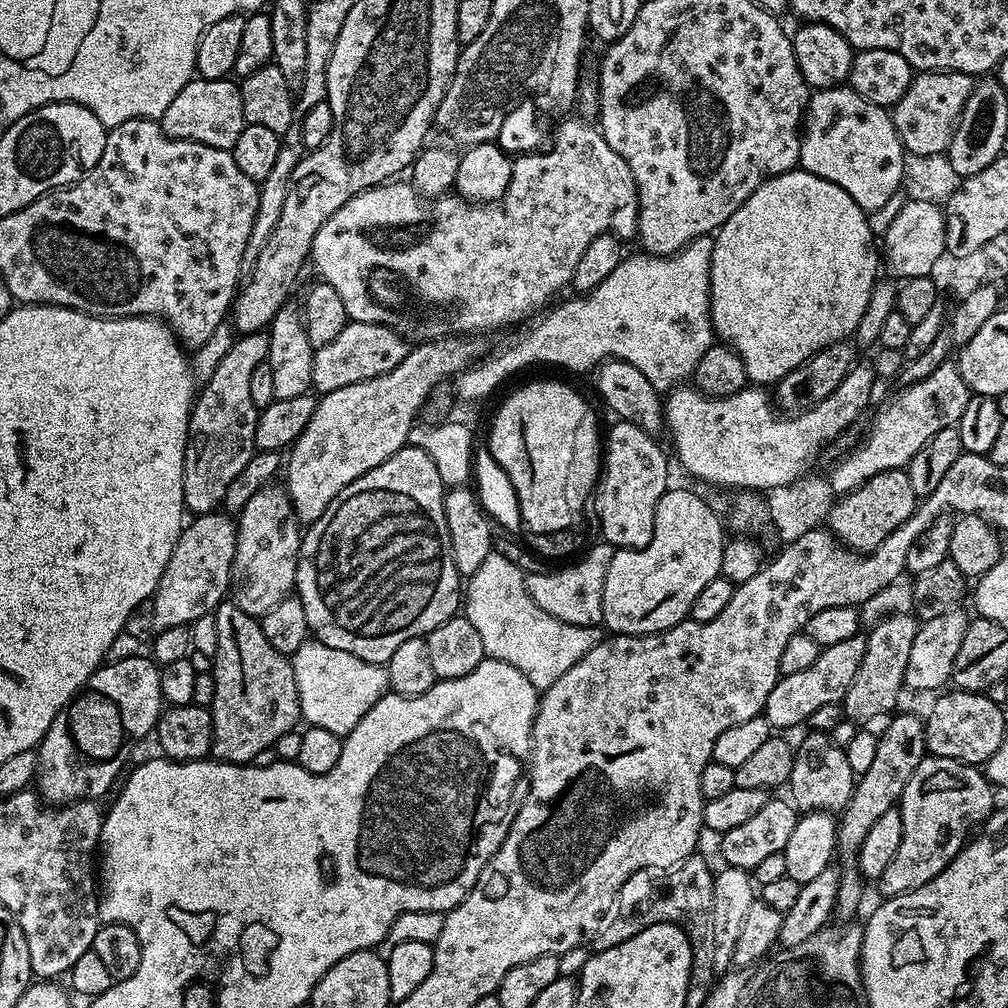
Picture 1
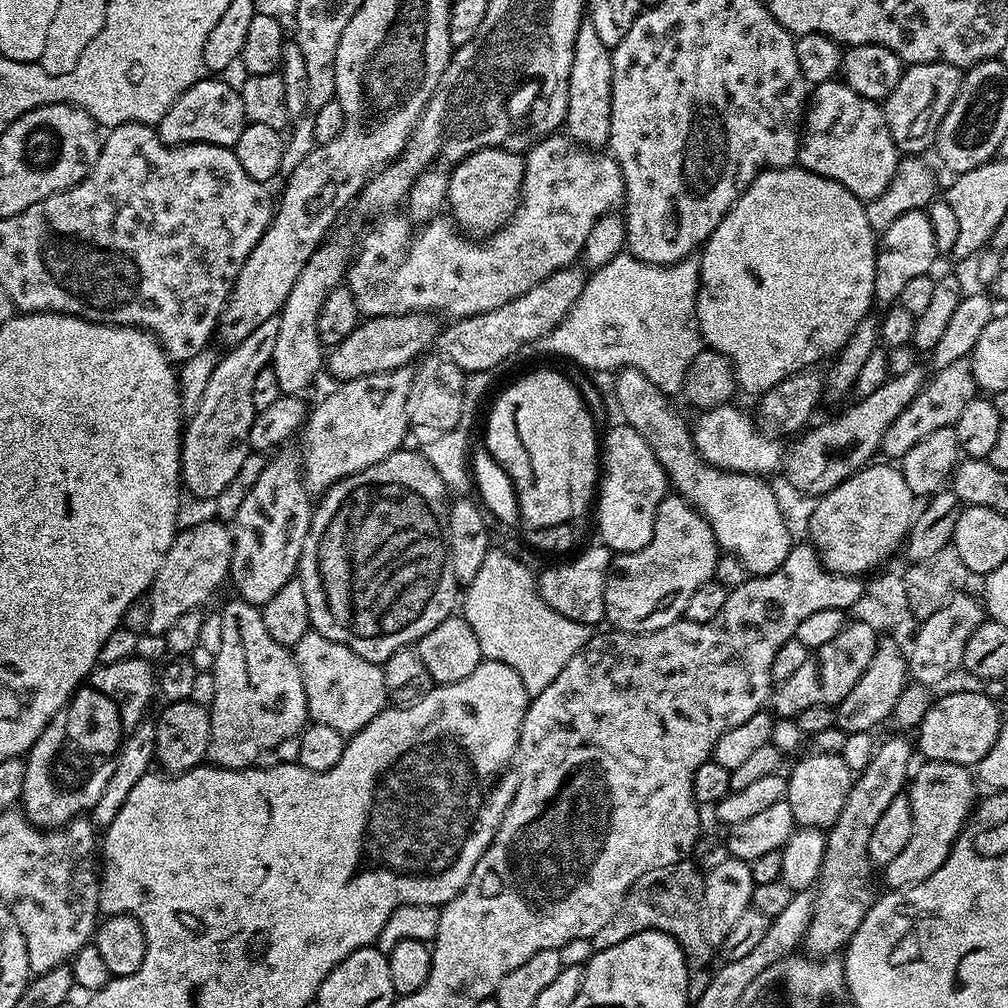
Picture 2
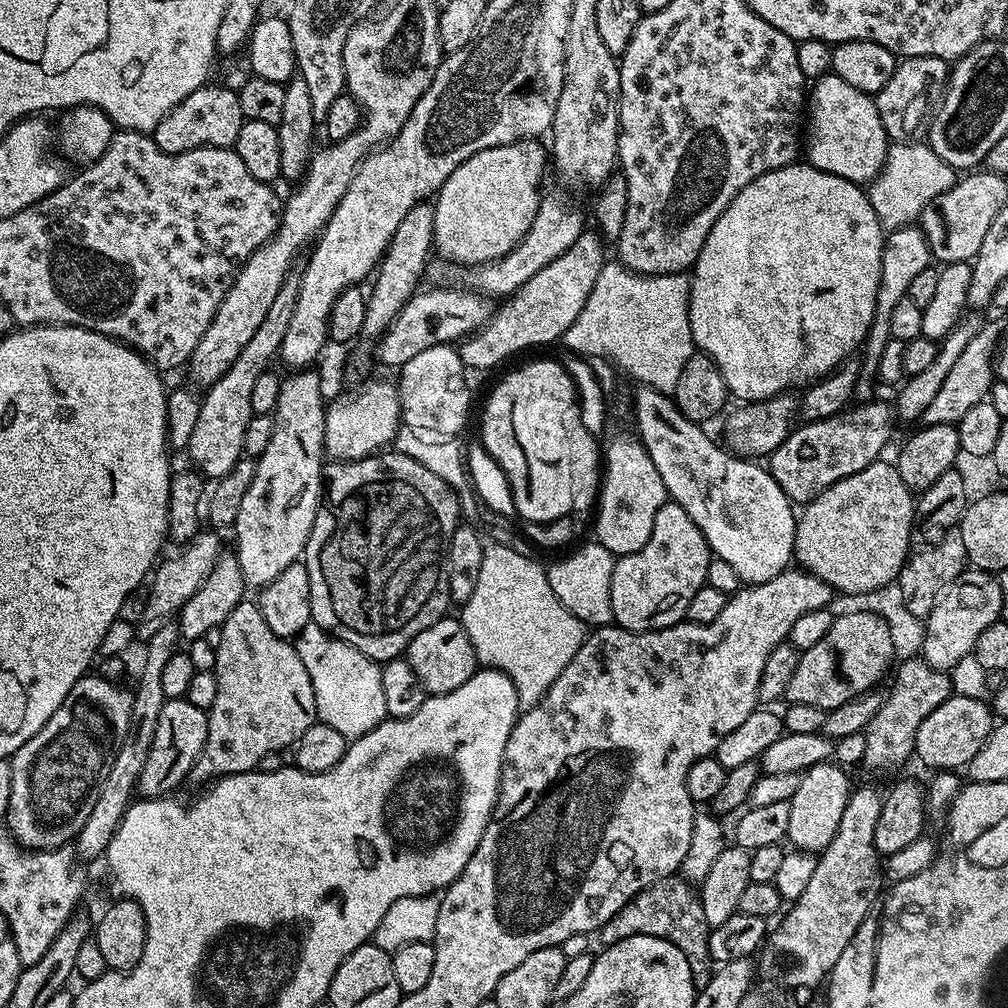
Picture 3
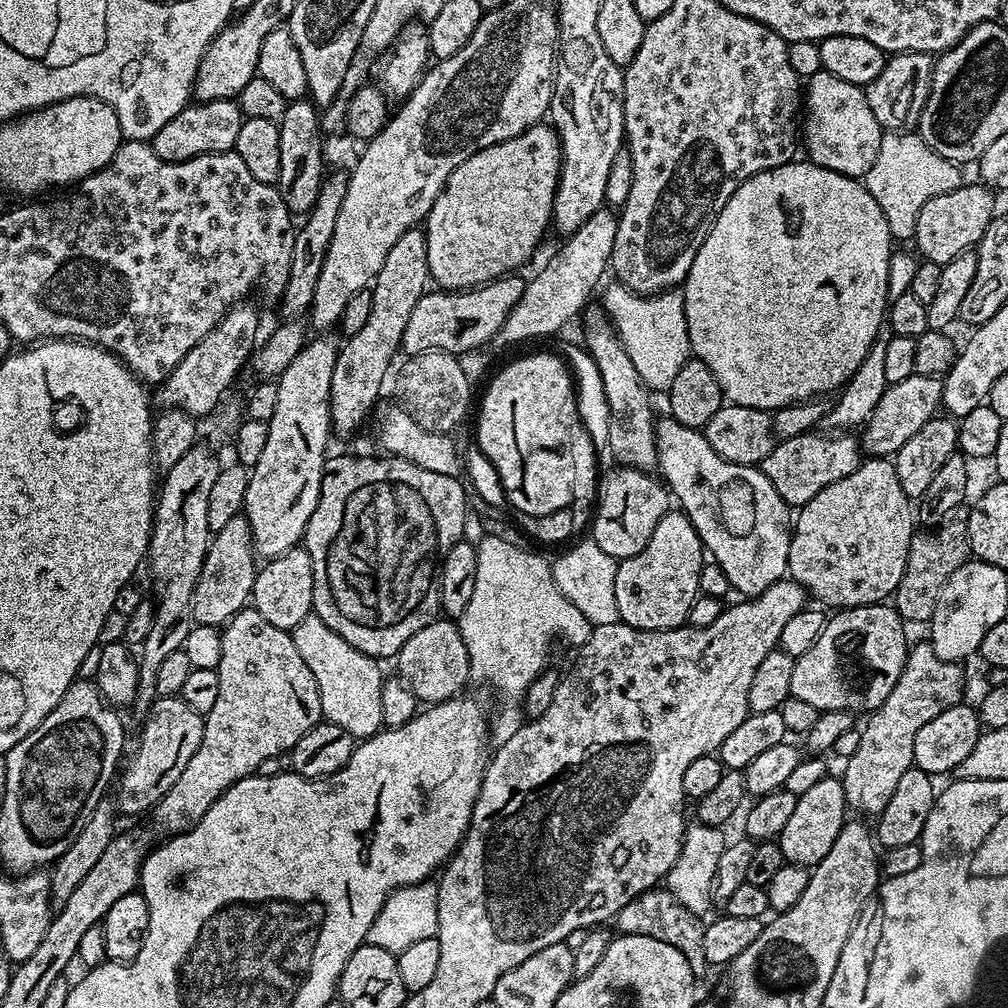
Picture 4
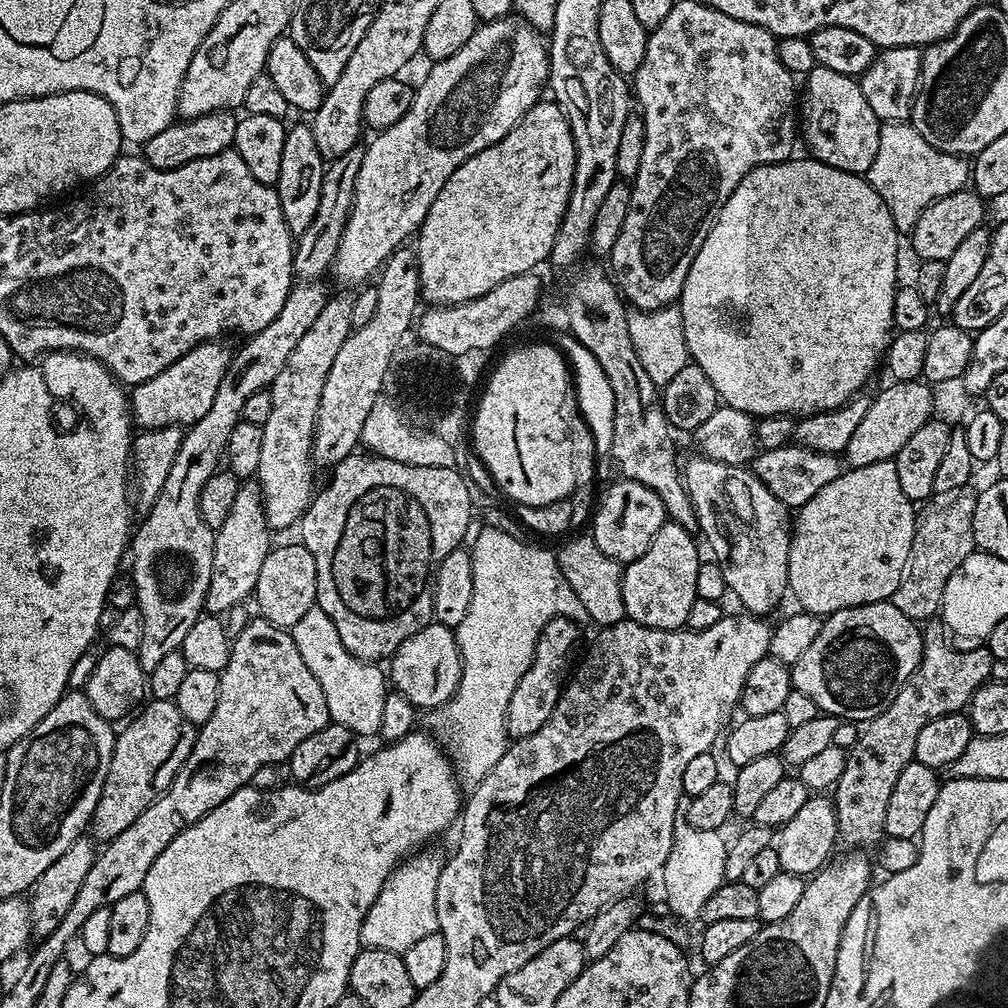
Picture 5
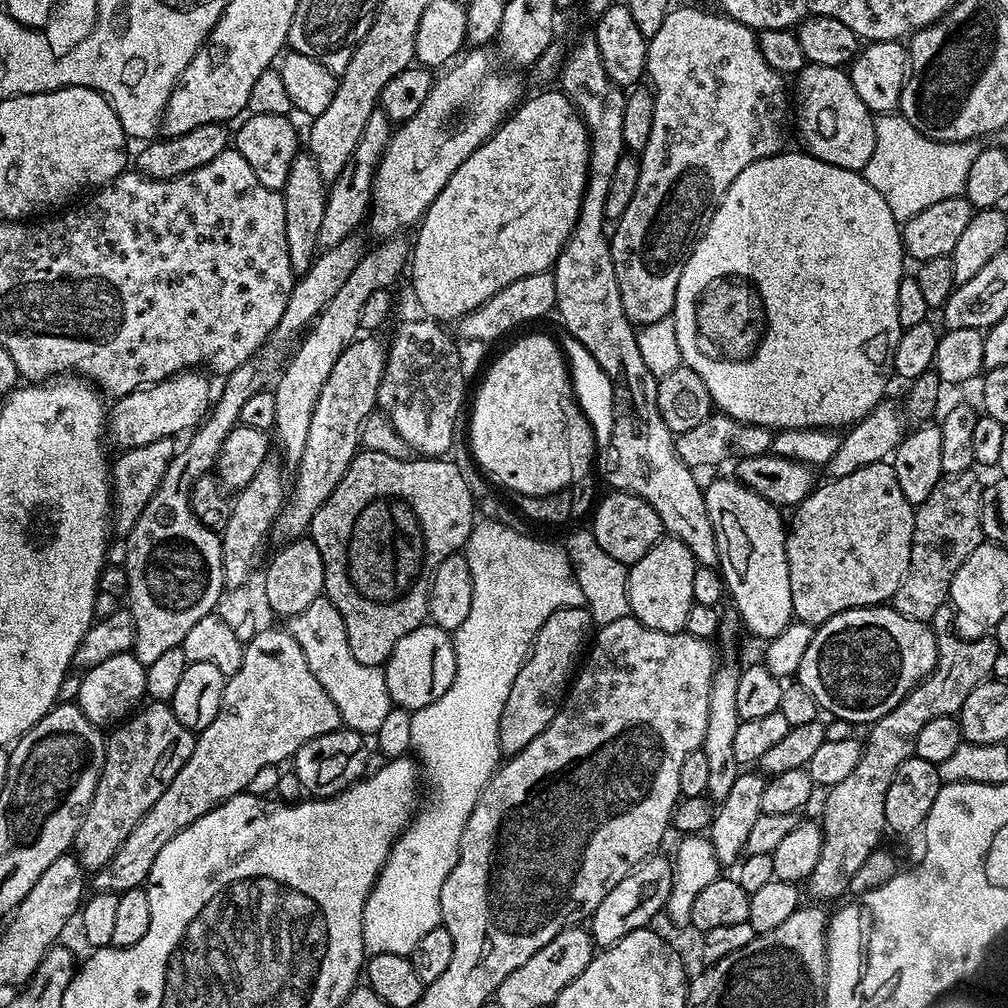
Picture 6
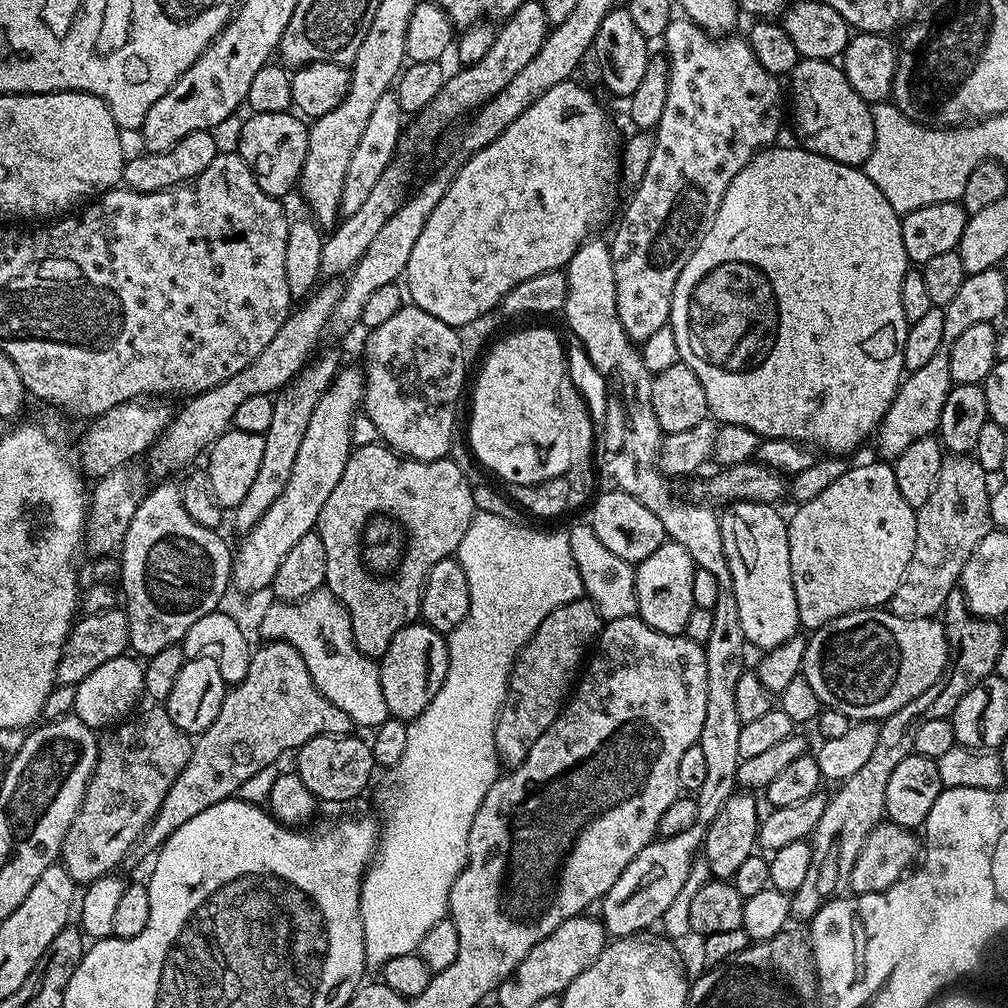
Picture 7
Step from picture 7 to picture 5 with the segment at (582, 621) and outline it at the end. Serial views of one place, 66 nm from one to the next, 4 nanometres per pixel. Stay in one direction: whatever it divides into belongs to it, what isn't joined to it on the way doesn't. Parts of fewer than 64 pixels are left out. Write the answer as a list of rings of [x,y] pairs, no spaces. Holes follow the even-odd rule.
[[[554,618],[542,626],[542,634],[538,634],[538,642],[534,650],[532,665],[522,674],[518,686],[514,686],[514,694],[510,694],[510,706],[506,710],[506,730],[512,740],[521,740],[546,726],[546,718],[554,710],[564,685],[574,668],[572,655],[580,644],[581,625],[570,618]]]

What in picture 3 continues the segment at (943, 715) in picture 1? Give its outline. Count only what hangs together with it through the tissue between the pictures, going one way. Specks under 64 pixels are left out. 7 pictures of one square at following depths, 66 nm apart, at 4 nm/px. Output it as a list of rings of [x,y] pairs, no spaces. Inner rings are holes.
[[[953,694],[938,706],[938,710],[926,714],[916,735],[915,759],[920,759],[931,770],[964,770],[970,758],[982,750],[994,723],[994,713],[987,703],[976,696]]]

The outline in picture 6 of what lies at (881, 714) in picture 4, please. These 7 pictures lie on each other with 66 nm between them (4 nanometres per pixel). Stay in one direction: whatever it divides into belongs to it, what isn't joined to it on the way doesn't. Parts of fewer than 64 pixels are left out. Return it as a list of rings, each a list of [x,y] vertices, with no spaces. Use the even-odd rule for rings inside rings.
[[[944,603],[937,608],[937,612],[933,614],[930,627],[932,633],[936,636],[936,665],[934,670],[930,673],[925,680],[920,681],[915,688],[910,690],[910,694],[906,698],[902,698],[902,702],[898,702],[898,706],[894,706],[894,710],[890,710],[890,714],[886,714],[882,718],[878,718],[876,723],[871,725],[867,729],[868,737],[863,737],[862,747],[860,749],[860,757],[858,758],[858,766],[854,766],[854,770],[847,778],[842,778],[842,782],[831,785],[827,789],[828,797],[824,800],[824,820],[822,819],[822,827],[824,829],[824,841],[822,842],[822,854],[818,854],[818,866],[814,866],[814,870],[810,875],[808,875],[806,881],[806,887],[808,887],[808,892],[813,896],[813,901],[824,902],[820,900],[834,900],[838,896],[842,895],[845,891],[846,893],[851,889],[852,879],[854,874],[858,874],[858,870],[862,866],[862,862],[866,862],[866,858],[870,853],[877,851],[881,847],[880,839],[886,836],[886,790],[890,790],[890,782],[894,782],[894,774],[898,770],[898,766],[902,766],[902,762],[906,762],[916,751],[916,739],[918,738],[918,733],[922,730],[922,726],[926,726],[926,722],[932,721],[934,718],[942,718],[943,716],[956,716],[960,711],[962,702],[966,702],[966,697],[969,696],[970,690],[974,690],[974,686],[978,686],[983,680],[989,679],[992,676],[992,671],[994,670],[994,658],[998,658],[998,654],[1001,652],[998,645],[996,645],[995,635],[989,634],[986,636],[981,636],[978,640],[966,640],[963,636],[960,636],[956,632],[956,626],[958,623],[958,617],[951,605],[951,603]]]

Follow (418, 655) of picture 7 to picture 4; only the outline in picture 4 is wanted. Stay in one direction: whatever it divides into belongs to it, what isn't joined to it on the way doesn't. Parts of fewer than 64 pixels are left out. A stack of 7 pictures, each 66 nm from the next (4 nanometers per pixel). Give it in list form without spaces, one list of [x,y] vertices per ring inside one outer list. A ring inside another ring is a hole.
[[[437,618],[422,626],[422,630],[418,630],[418,634],[414,634],[414,638],[406,641],[402,650],[396,653],[394,663],[400,667],[399,678],[407,684],[417,701],[428,706],[459,697],[465,691],[464,683],[470,680],[466,642],[462,642],[459,623],[448,618]]]

